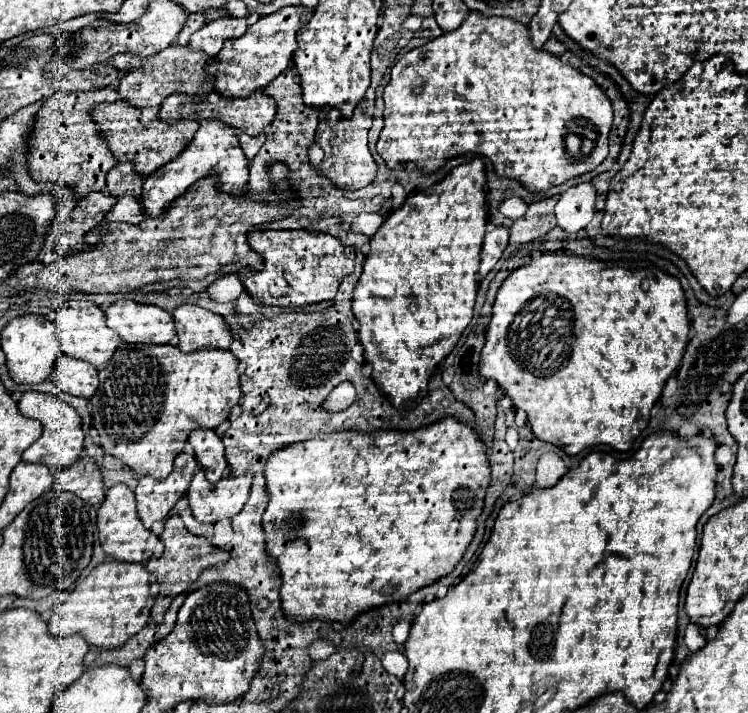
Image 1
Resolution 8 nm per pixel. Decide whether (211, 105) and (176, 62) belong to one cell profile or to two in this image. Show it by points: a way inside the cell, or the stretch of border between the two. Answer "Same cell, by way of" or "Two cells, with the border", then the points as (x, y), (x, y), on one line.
Two cells, with the border (157, 119), (160, 111), (160, 106), (168, 96), (180, 93), (188, 95), (189, 97), (201, 98), (208, 96), (208, 94), (211, 94), (213, 91)

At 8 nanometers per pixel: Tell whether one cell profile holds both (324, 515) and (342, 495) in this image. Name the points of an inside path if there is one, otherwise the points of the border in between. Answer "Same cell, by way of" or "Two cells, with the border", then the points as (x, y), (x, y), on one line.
Same cell, by way of (327, 512)

